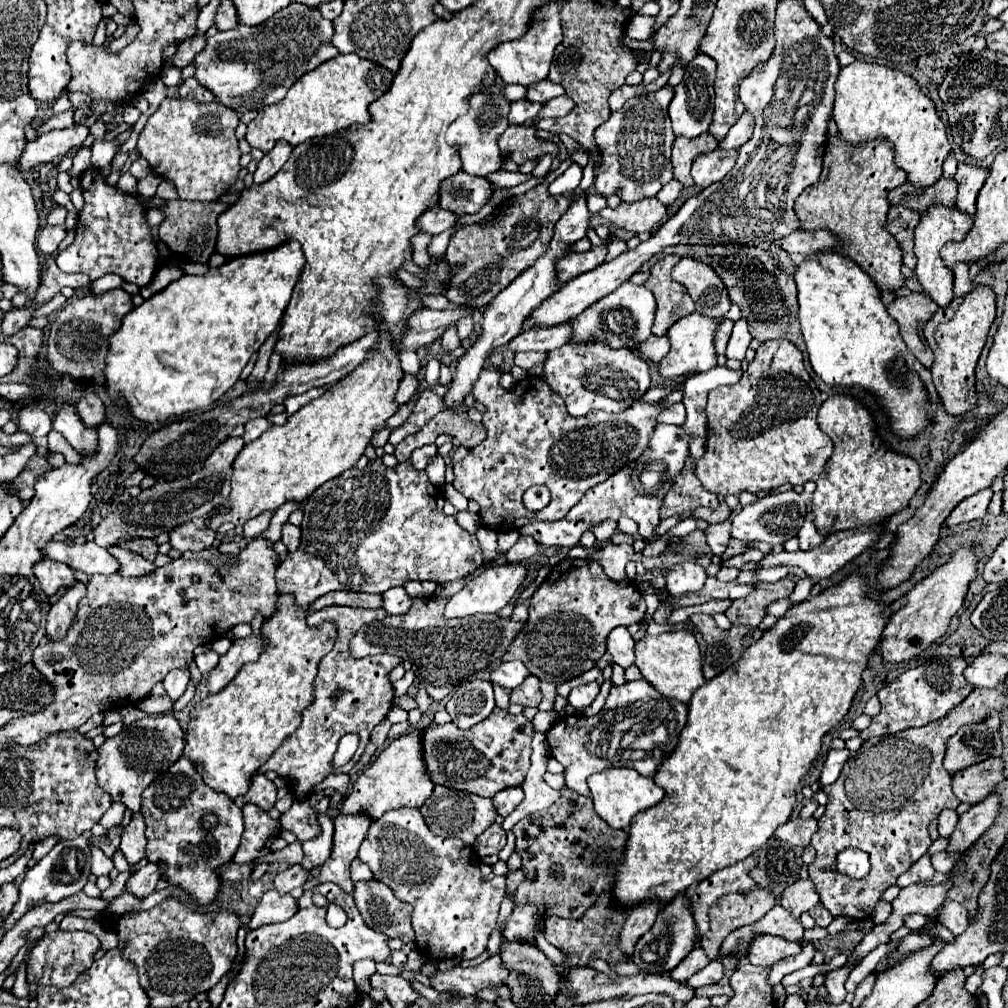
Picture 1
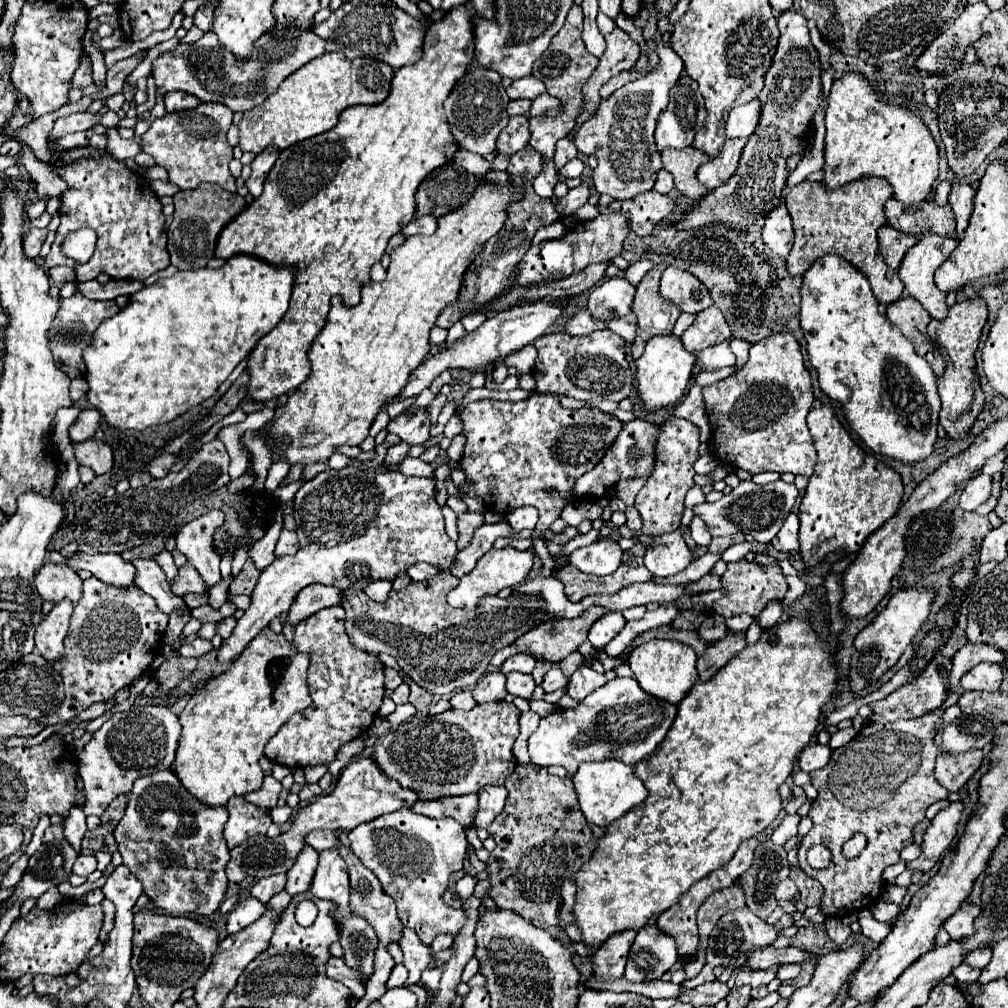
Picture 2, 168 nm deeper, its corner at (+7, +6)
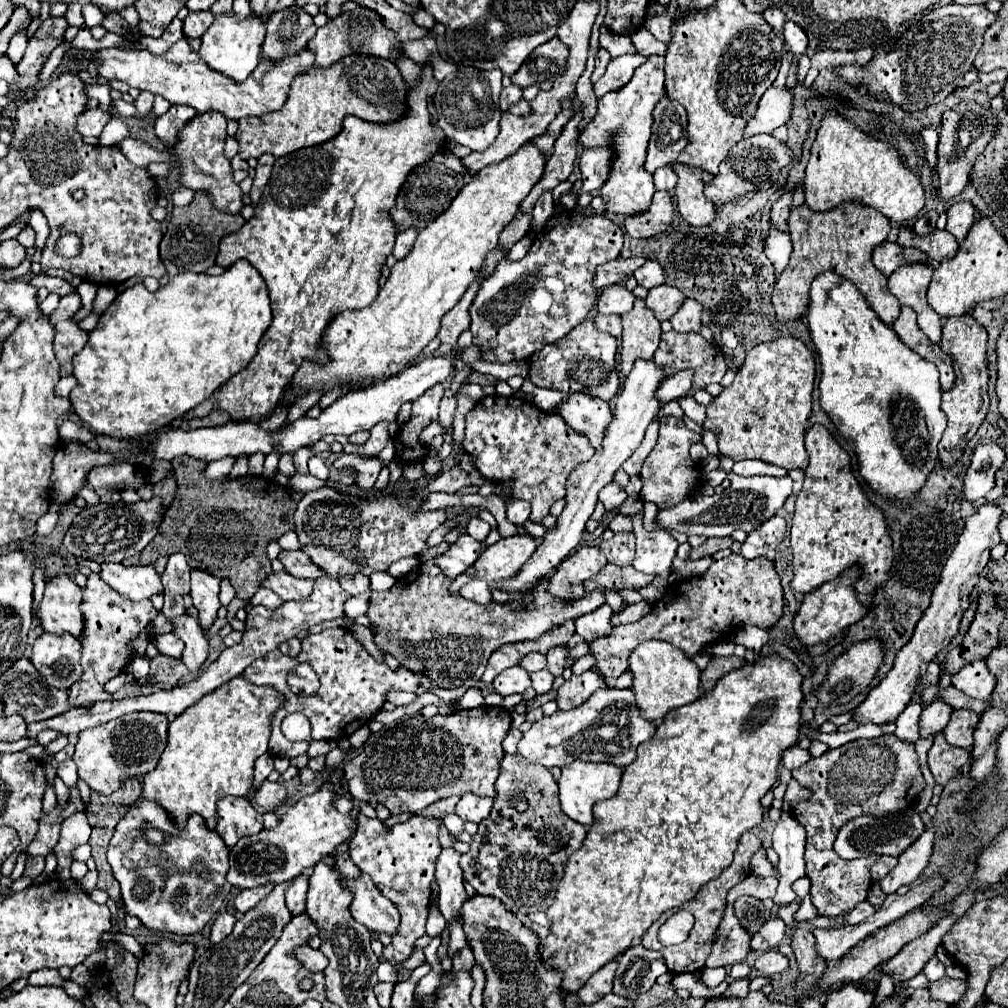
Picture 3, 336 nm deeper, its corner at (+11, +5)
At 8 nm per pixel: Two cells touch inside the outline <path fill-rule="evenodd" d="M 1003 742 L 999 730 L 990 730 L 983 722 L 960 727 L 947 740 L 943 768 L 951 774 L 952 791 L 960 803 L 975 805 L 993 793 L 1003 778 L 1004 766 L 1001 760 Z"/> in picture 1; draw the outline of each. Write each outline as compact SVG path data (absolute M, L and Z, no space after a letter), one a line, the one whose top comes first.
M983 722L967 724L947 740L943 768L955 774L987 758L1001 757L1002 751L999 730L990 730Z
M1001 757L987 758L964 771L951 774L952 791L960 803L975 805L993 793L1003 778L1004 766Z

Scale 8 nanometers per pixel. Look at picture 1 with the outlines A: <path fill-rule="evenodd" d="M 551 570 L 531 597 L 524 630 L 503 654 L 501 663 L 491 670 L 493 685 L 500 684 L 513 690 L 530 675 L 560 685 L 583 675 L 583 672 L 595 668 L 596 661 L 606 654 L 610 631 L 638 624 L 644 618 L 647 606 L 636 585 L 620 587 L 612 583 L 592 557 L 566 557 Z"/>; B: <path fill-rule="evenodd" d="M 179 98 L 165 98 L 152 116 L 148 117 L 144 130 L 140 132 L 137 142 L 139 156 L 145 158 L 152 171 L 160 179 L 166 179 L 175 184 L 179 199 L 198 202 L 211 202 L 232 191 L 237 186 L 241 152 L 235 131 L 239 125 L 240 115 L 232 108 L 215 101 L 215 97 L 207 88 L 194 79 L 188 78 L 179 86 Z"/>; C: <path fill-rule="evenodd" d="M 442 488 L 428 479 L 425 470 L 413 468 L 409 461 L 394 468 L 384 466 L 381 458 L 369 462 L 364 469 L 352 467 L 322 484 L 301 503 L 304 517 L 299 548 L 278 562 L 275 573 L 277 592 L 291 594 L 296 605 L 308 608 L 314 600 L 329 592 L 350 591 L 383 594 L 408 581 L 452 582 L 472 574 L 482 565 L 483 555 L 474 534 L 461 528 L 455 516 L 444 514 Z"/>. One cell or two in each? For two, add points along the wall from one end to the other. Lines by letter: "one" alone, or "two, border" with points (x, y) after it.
A: two, border (501, 663), (517, 659), (531, 674)
B: two, border (179, 98), (191, 99), (197, 102), (214, 101)
C: one

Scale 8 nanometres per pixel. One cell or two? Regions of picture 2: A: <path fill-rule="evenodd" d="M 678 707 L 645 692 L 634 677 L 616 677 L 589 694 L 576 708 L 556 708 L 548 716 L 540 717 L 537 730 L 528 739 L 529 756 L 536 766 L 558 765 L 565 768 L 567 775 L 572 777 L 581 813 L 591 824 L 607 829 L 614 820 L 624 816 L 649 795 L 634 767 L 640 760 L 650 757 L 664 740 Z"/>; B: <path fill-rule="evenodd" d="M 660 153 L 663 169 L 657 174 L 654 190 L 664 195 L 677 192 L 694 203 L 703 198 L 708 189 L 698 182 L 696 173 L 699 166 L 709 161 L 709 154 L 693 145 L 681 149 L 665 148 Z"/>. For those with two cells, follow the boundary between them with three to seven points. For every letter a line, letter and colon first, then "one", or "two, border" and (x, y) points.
A: two, border (633, 767), (615, 758), (583, 761), (577, 767), (572, 777)
B: two, border (663, 169), (672, 175), (675, 191)

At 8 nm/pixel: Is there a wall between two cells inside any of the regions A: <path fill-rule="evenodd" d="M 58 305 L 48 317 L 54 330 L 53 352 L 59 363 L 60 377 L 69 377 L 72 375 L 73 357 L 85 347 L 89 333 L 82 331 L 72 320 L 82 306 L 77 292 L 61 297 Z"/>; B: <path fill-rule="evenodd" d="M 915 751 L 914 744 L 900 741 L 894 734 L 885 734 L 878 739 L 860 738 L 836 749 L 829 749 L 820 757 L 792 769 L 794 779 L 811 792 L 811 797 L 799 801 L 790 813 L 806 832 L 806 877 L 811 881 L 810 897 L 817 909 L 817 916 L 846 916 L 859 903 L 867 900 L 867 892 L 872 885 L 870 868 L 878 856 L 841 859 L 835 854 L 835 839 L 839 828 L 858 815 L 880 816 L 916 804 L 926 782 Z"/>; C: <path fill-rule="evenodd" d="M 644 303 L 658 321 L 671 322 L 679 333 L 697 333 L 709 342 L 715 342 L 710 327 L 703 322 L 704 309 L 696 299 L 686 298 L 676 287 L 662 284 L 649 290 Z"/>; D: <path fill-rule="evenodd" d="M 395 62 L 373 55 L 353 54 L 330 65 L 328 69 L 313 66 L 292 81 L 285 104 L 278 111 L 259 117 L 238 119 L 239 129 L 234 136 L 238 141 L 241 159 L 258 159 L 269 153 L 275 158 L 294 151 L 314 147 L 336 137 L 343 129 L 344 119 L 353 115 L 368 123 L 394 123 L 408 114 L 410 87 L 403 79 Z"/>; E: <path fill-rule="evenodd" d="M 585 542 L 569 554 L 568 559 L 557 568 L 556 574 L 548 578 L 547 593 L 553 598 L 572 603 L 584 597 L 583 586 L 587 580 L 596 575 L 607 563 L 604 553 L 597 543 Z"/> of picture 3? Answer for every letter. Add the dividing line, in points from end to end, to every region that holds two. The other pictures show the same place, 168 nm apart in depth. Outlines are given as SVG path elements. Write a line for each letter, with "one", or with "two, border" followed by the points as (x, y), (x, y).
A: one
B: one
C: two, border (686, 298), (677, 309), (669, 319)
D: one
E: one

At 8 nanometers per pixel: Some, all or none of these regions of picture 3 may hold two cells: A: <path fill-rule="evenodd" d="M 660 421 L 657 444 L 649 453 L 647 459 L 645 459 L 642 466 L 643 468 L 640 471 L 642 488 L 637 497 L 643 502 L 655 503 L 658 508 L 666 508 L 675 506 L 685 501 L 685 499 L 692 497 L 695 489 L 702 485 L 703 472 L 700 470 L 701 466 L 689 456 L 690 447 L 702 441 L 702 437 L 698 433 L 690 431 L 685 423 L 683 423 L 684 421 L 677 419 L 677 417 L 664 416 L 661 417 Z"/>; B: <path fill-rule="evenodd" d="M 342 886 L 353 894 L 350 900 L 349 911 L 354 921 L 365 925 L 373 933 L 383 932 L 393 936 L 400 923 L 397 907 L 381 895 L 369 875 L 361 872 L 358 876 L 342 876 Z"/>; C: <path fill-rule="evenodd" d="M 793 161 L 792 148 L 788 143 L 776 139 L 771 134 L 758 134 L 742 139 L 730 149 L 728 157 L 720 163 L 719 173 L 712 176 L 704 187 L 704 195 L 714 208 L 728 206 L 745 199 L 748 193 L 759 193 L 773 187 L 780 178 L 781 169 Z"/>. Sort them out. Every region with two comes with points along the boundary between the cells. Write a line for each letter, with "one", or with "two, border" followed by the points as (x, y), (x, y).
A: one
B: one
C: one

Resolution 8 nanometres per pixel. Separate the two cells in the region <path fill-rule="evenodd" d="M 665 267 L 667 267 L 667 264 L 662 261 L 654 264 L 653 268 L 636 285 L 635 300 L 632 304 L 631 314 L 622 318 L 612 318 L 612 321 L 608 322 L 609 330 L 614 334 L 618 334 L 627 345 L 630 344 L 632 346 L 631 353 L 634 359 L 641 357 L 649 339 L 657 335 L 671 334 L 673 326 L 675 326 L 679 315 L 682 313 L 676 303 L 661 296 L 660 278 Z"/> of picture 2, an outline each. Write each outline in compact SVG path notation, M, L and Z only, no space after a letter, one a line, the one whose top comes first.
M665 262L654 264L636 285L632 313L638 320L638 334L632 343L632 358L637 359L645 351L649 339L657 335L671 334L673 326L682 313L677 304L663 298L660 278L667 267Z
M635 313L622 318L612 318L612 321L608 322L608 327L614 334L618 334L627 345L632 345L635 342L638 334L638 320Z

